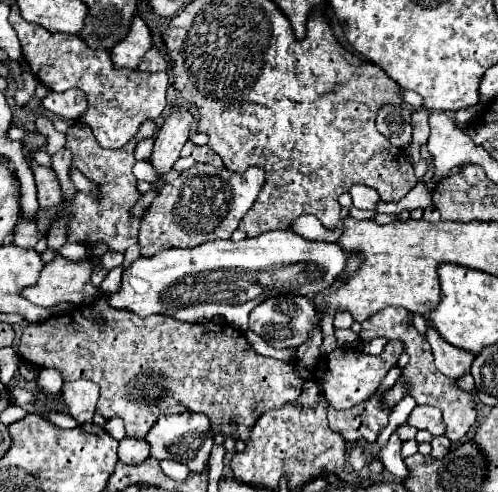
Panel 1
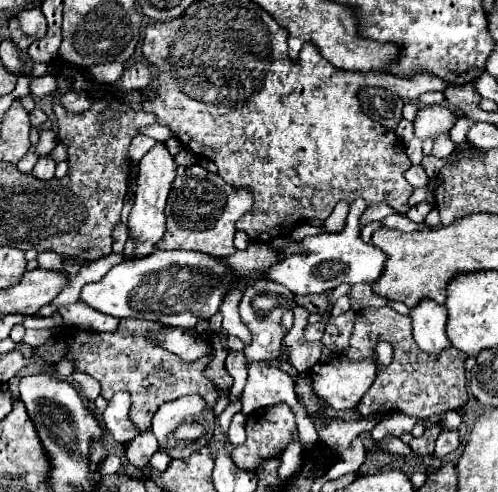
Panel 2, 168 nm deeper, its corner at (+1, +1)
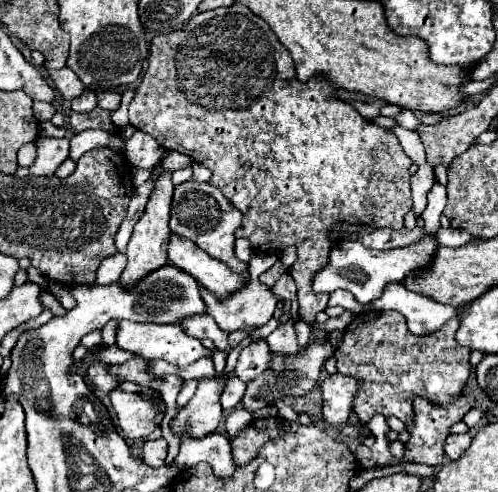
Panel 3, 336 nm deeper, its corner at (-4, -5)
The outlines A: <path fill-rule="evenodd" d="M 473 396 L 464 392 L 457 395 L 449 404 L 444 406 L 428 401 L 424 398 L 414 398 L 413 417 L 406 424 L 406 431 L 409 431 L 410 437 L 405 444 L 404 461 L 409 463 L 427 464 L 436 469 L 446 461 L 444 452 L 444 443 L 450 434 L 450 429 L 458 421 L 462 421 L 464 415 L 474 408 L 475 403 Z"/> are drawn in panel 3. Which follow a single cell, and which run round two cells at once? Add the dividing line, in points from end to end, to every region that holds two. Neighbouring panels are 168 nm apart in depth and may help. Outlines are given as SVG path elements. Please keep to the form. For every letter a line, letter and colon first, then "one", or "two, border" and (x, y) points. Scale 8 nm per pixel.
A: one

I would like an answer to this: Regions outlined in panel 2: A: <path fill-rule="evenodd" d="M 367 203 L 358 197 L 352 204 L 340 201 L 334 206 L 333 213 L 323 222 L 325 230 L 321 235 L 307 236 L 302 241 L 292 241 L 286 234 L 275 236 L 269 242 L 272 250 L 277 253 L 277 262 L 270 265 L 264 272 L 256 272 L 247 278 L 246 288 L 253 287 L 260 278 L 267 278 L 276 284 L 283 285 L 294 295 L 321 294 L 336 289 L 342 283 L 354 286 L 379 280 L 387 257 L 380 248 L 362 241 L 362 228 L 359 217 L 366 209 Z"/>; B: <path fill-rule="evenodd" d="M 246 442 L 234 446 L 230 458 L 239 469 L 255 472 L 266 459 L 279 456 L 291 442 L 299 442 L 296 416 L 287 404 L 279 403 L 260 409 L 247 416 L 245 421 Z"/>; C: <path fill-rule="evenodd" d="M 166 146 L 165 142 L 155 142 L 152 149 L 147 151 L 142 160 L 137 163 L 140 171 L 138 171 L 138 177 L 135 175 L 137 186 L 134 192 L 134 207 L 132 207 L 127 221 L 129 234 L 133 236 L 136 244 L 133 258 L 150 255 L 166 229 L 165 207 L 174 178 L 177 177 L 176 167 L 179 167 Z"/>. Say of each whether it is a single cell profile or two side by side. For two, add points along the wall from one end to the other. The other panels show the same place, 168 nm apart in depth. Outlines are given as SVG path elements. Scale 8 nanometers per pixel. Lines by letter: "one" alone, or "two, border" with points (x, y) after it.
A: two, border (350, 204), (343, 227), (335, 233), (325, 232)
B: one
C: one

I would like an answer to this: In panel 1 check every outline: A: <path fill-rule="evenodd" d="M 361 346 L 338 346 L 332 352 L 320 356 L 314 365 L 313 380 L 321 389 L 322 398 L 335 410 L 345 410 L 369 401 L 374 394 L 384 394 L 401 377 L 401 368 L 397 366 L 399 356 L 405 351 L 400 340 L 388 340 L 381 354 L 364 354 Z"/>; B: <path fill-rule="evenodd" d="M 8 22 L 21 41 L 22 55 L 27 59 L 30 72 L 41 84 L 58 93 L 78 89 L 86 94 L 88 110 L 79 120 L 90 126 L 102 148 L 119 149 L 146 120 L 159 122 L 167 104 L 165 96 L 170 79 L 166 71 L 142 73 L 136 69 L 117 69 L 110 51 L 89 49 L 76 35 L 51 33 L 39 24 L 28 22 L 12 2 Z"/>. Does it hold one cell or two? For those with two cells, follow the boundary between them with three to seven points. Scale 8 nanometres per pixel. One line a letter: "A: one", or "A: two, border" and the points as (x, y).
A: two, border (396, 366), (384, 376), (376, 388), (376, 392)
B: one

